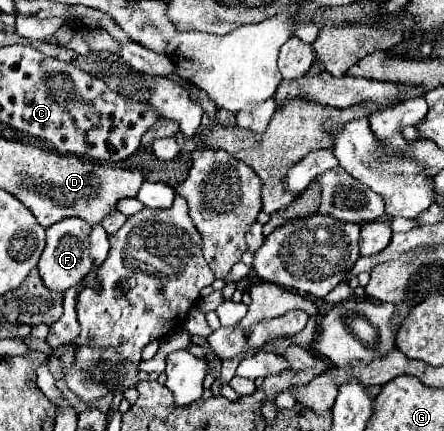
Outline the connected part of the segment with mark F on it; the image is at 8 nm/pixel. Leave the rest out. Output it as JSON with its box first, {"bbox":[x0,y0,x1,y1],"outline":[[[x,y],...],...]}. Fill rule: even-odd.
{"bbox":[38,217,92,291],"outline":[[[66,217],[54,223],[52,227],[48,227],[48,239],[46,239],[46,247],[40,257],[40,263],[38,263],[38,271],[44,285],[50,291],[66,291],[74,283],[80,283],[90,273],[92,269],[92,259],[88,255],[90,231],[92,231],[90,223],[82,221],[80,217]]]}

